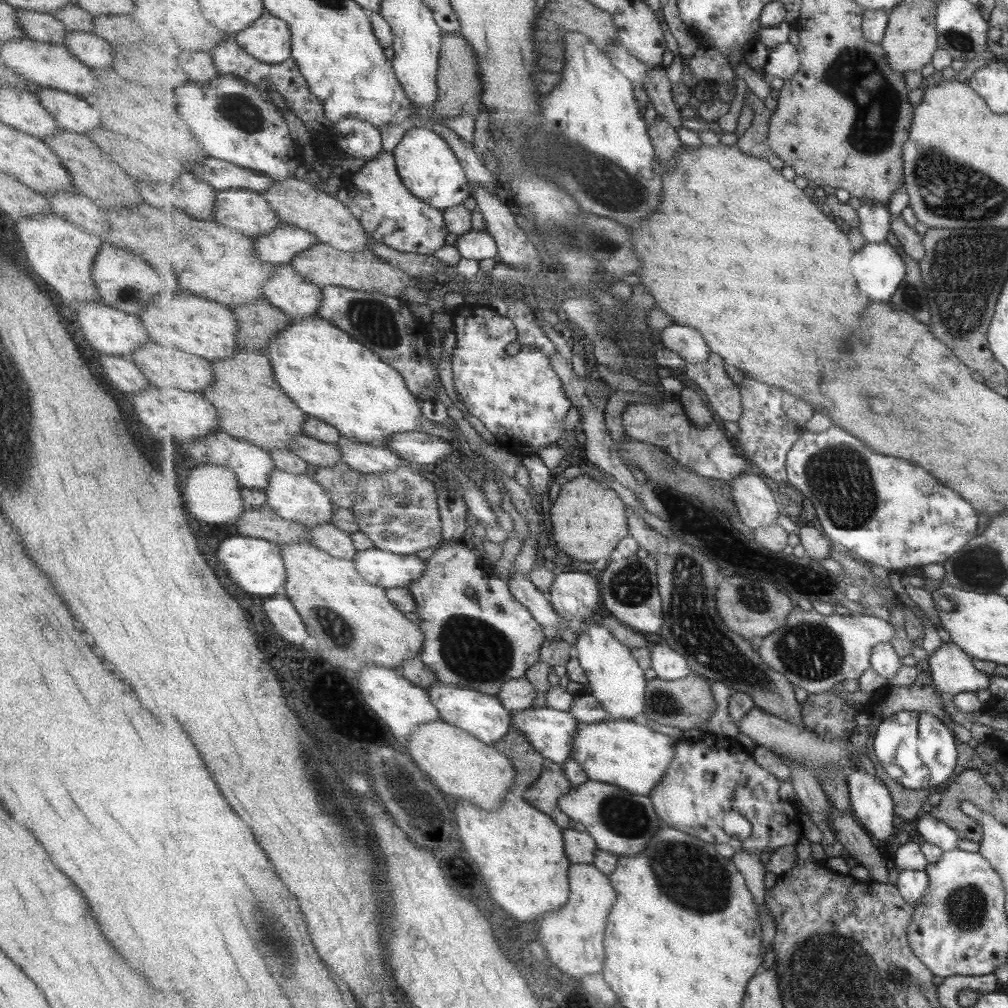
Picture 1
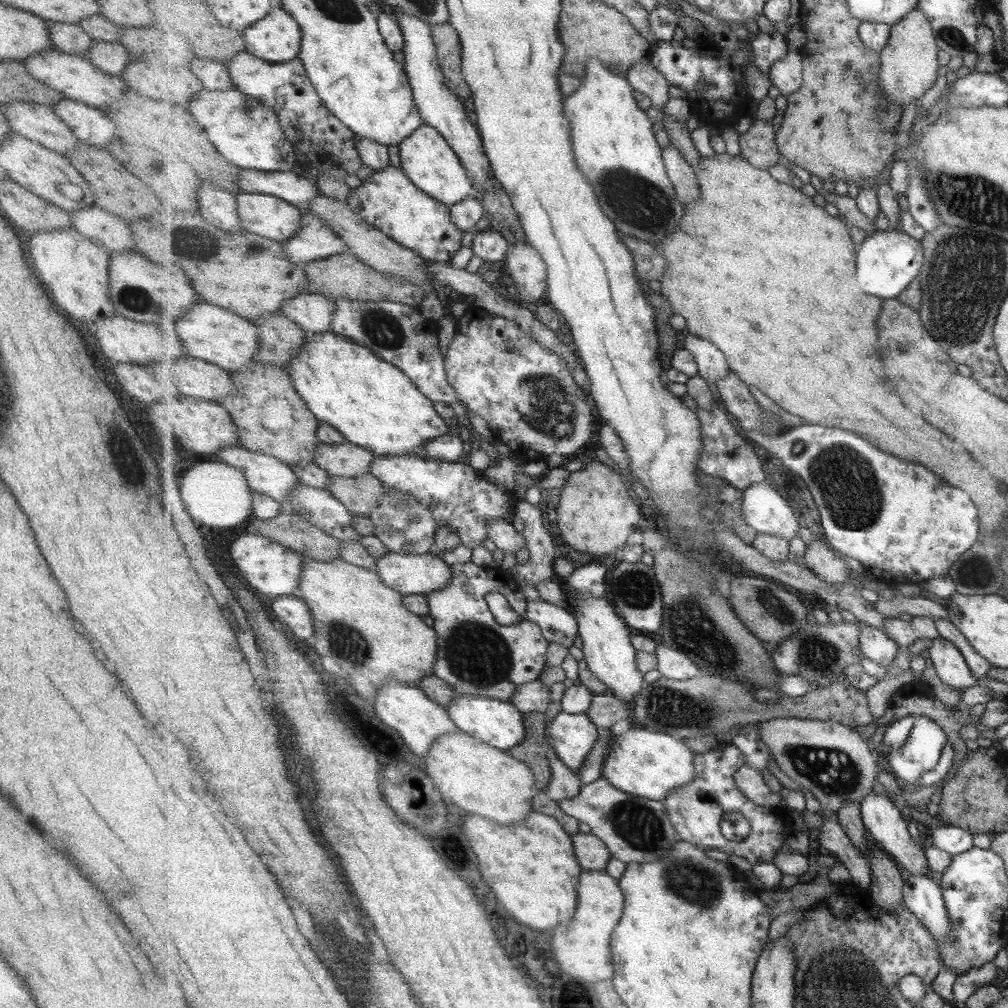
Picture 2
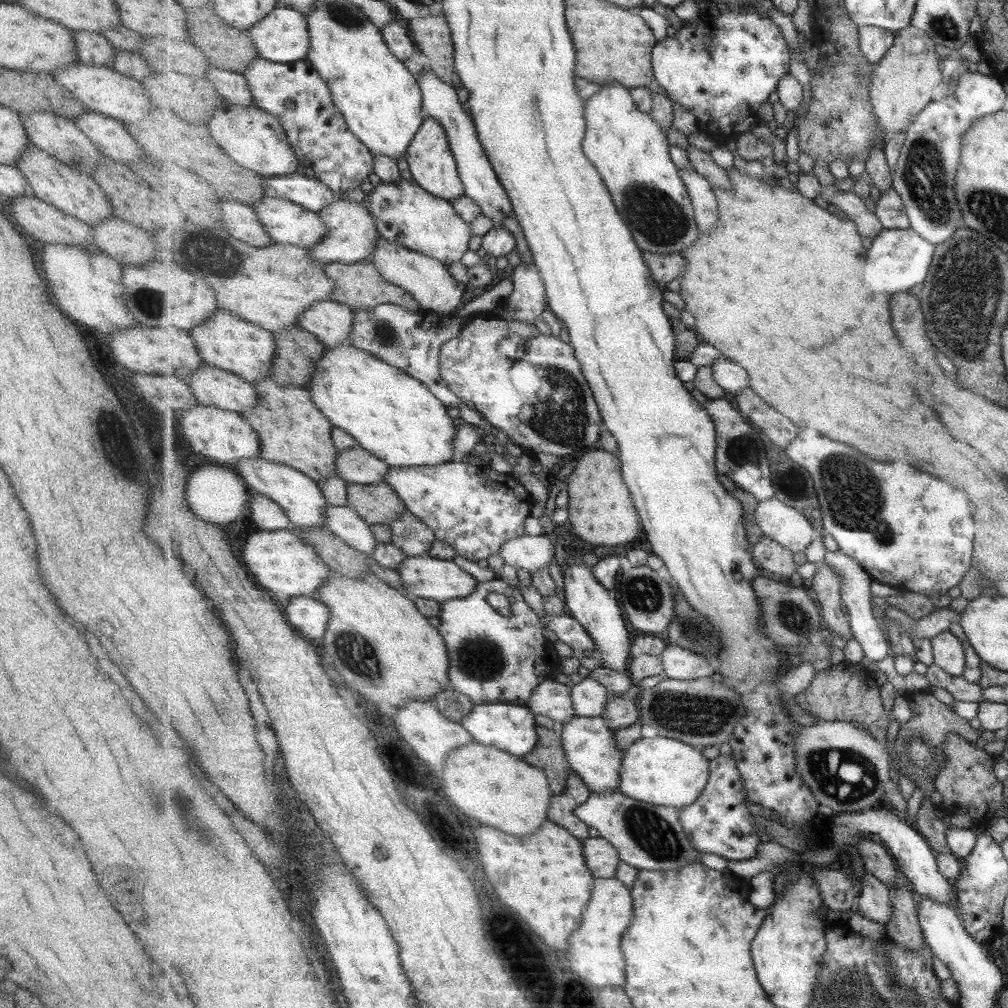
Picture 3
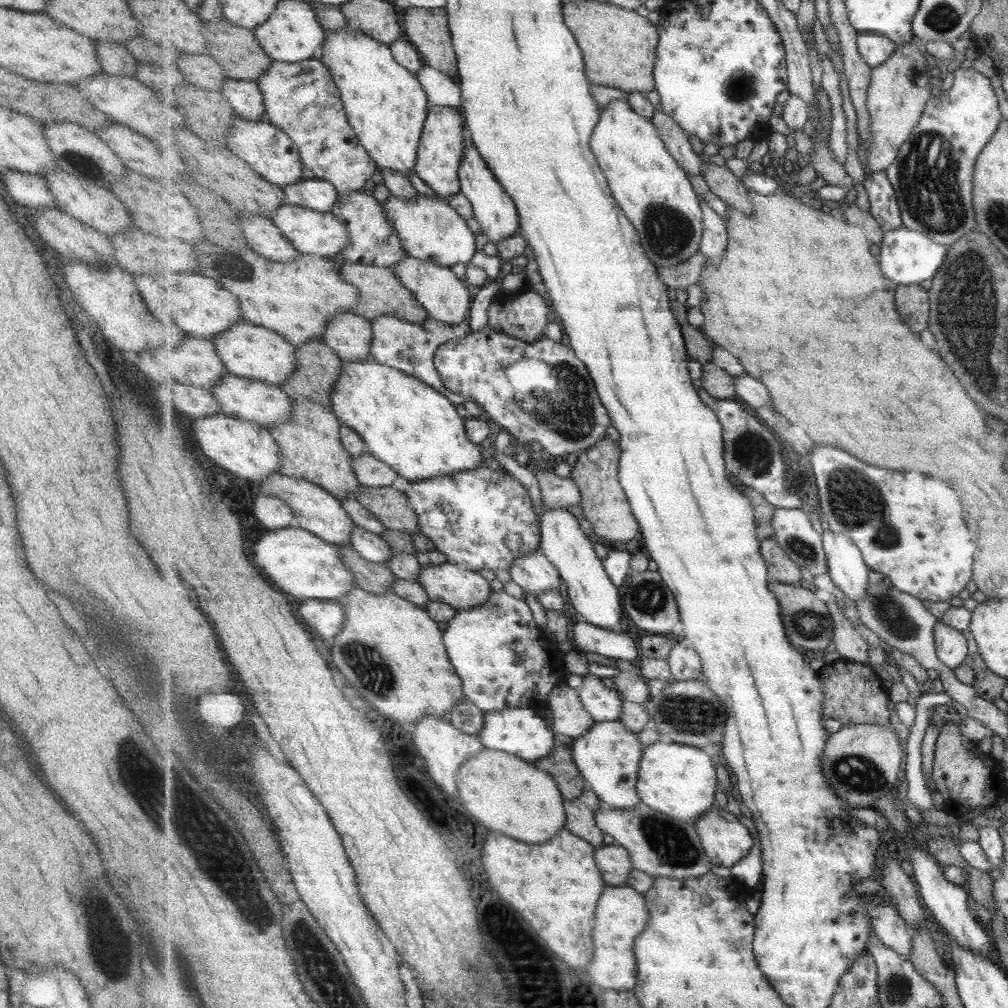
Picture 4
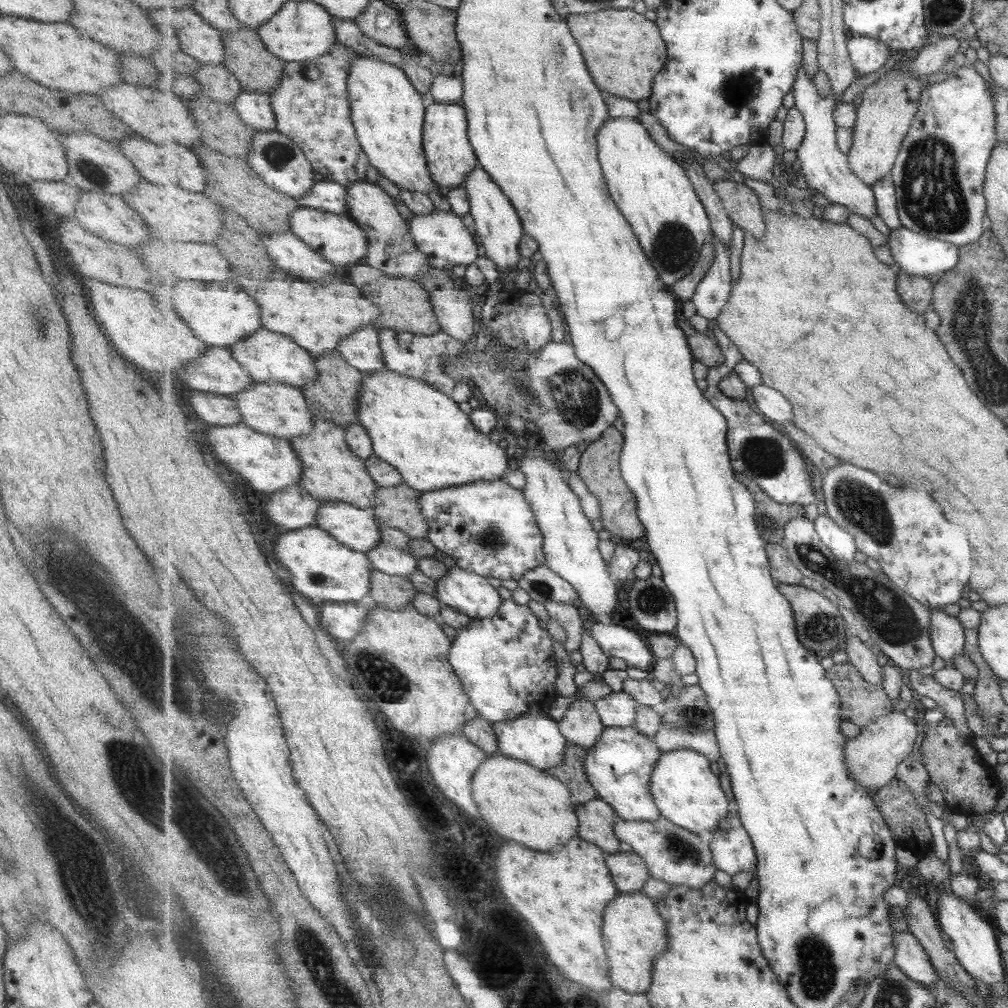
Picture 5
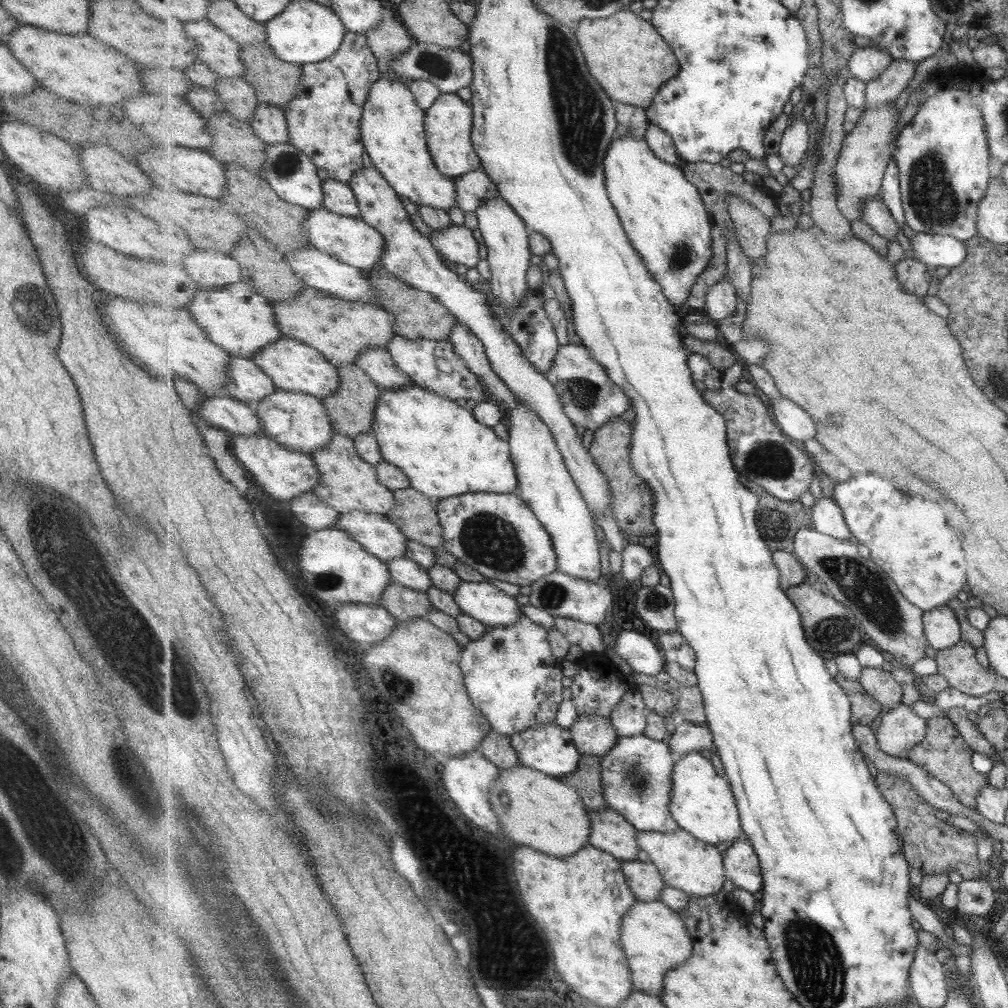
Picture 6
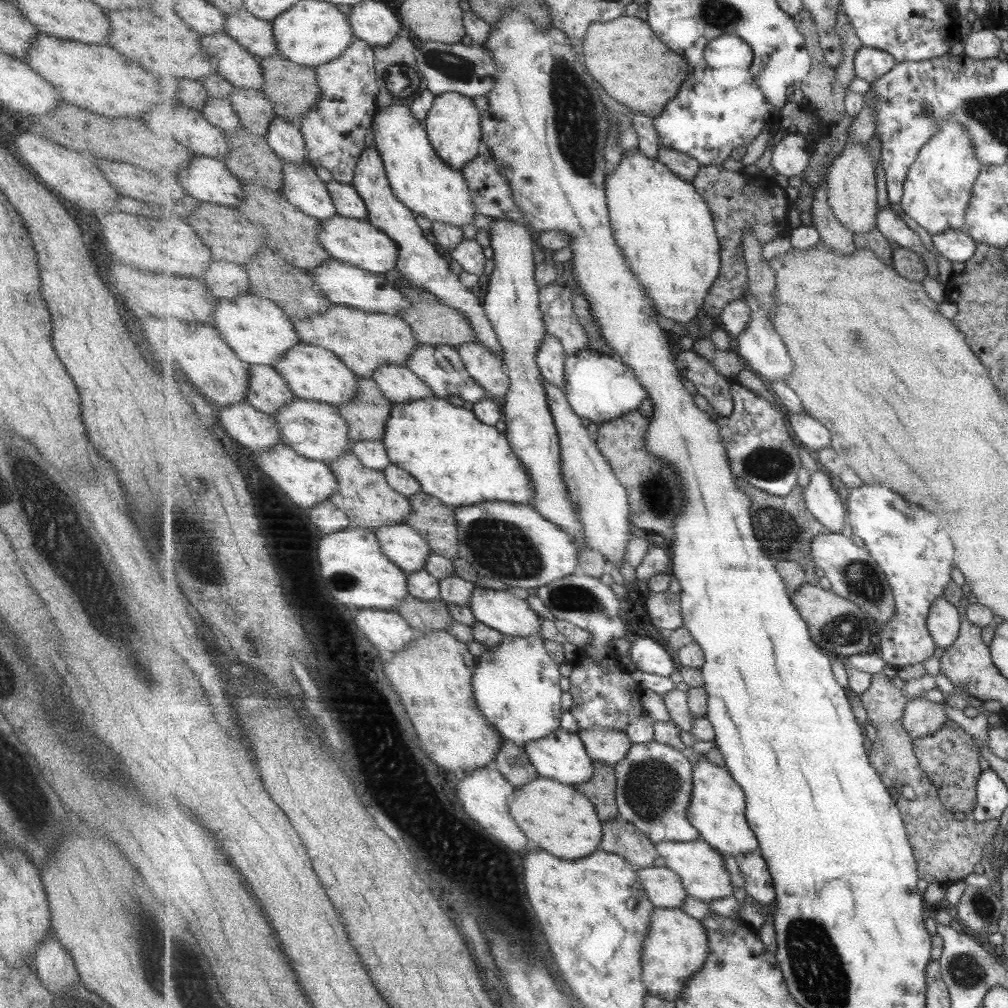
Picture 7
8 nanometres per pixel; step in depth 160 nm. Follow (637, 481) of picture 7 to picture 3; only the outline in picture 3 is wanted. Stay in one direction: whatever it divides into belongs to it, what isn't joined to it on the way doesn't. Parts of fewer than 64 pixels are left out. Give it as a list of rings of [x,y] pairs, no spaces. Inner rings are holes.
[[[594,448],[582,455],[565,486],[569,496],[567,510],[573,535],[590,544],[619,546],[635,540],[641,532],[642,520],[629,485],[622,473],[619,455]]]

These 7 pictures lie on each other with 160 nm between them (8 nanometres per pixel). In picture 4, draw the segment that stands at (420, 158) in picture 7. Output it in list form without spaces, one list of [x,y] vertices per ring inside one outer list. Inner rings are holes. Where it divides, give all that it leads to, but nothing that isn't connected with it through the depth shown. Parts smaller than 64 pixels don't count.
[[[350,23],[335,32],[327,32],[326,42],[323,43],[318,56],[330,69],[331,76],[338,85],[351,126],[379,168],[391,168],[404,175],[415,172],[419,156],[418,148],[431,107],[427,91],[418,76],[394,57],[390,45],[375,40],[375,37],[369,36]]]

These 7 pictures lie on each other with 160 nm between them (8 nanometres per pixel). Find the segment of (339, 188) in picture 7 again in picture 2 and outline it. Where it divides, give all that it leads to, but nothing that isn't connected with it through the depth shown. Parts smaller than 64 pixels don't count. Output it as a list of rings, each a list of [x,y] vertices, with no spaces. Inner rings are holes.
[[[239,170],[239,189],[243,193],[272,195],[291,204],[301,207],[321,196],[317,186],[309,182],[305,176],[297,176],[295,172],[262,172],[255,170]]]

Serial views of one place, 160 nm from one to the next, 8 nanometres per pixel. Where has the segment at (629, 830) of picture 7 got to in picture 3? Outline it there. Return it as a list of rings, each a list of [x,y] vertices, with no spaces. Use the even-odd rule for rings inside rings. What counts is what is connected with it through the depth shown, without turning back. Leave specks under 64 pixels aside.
[[[571,769],[564,791],[551,797],[549,820],[562,825],[579,840],[588,839],[590,826],[579,820],[574,810],[585,804],[592,792],[588,784]]]

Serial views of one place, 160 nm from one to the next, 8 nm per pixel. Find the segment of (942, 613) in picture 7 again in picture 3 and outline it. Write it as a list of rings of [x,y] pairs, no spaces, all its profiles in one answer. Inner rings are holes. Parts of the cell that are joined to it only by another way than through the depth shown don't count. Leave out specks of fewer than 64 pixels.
[[[950,631],[932,639],[935,664],[953,677],[963,677],[966,671],[966,650],[963,642]]]

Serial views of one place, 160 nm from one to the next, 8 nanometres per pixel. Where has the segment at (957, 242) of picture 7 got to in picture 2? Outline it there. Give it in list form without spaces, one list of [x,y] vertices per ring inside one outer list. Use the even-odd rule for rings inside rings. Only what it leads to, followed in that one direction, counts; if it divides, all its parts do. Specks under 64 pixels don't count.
[[[891,227],[886,231],[877,231],[868,235],[860,245],[859,282],[873,296],[897,298],[921,272],[923,260],[923,246],[915,237]]]

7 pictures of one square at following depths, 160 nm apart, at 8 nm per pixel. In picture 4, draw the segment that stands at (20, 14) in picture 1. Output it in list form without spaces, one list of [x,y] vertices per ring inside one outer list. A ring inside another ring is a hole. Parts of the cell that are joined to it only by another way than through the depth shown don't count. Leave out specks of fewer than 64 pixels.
[[[103,39],[93,40],[94,51],[103,72],[110,75],[133,77],[139,61],[125,47]]]

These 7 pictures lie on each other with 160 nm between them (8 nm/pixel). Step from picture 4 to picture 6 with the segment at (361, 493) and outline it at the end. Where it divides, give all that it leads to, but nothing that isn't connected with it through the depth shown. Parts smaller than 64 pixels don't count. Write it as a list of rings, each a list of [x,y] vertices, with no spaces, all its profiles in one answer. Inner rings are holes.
[[[413,486],[396,490],[394,495],[394,510],[388,517],[405,532],[406,537],[433,548],[442,545],[443,527],[439,520],[437,502]]]

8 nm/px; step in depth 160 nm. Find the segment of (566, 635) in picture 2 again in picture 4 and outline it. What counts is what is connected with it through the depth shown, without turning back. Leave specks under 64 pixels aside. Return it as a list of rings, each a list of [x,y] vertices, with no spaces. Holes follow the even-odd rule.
[[[577,622],[572,628],[573,643],[585,653],[597,653],[607,658],[634,661],[639,656],[637,642],[613,630],[599,628],[589,622]]]

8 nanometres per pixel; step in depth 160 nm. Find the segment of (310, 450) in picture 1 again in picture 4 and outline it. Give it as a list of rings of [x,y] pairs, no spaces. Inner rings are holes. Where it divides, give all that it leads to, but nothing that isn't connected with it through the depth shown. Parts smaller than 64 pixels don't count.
[[[369,453],[354,456],[353,467],[360,484],[370,487],[393,486],[400,475],[388,464]]]

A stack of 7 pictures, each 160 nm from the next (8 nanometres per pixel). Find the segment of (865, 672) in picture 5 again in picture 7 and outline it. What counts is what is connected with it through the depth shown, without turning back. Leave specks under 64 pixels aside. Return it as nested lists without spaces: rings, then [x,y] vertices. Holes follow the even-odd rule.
[[[879,673],[873,675],[873,684],[859,697],[869,716],[869,725],[877,730],[869,743],[871,762],[897,801],[906,821],[906,831],[910,843],[914,845],[920,878],[929,884],[941,883],[946,886],[967,878],[973,866],[981,860],[981,850],[991,842],[999,826],[998,820],[977,822],[970,817],[966,821],[955,820],[953,811],[942,803],[938,788],[923,771],[914,751],[914,740],[903,728],[903,716],[909,702],[904,689],[897,688],[885,674]]]

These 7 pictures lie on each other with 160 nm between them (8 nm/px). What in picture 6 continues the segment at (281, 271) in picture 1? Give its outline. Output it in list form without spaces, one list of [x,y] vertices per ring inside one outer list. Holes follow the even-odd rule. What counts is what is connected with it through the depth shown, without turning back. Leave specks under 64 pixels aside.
[[[370,348],[359,354],[357,364],[382,389],[410,387],[412,378],[398,367],[394,357],[386,348]]]

